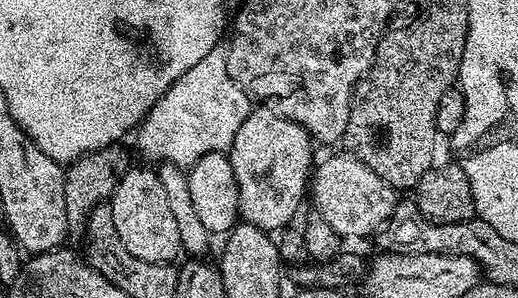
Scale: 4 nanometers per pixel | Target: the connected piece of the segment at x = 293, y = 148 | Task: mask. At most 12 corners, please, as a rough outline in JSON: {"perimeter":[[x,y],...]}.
{"perimeter":[[268,105],[226,152],[239,218],[288,223],[310,187],[312,136]]}

